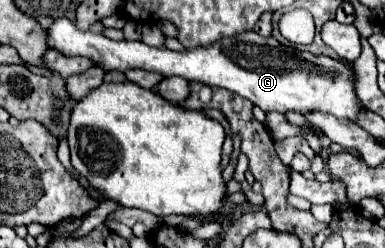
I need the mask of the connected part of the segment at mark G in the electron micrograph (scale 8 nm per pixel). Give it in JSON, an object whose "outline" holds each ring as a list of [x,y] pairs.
{"outline":[[[58,18],[48,30],[48,48],[72,58],[90,58],[104,70],[128,72],[140,68],[146,72],[156,72],[164,78],[180,76],[188,82],[226,88],[242,98],[248,98],[264,112],[284,114],[294,110],[304,116],[318,110],[348,122],[356,122],[360,112],[366,112],[356,96],[356,72],[352,64],[296,50],[294,46],[284,46],[276,38],[264,38],[256,32],[242,32],[234,38],[224,38],[210,48],[174,52],[168,48],[152,48],[144,42],[114,42],[102,34],[76,28],[76,24],[68,18]]]}

